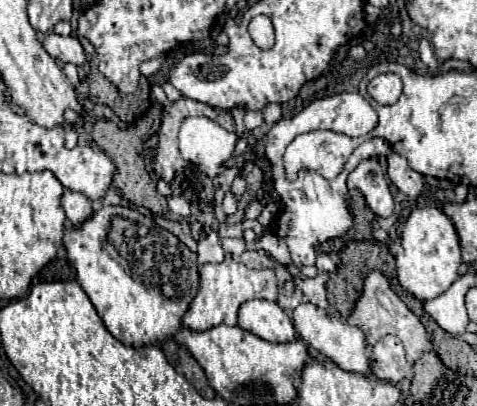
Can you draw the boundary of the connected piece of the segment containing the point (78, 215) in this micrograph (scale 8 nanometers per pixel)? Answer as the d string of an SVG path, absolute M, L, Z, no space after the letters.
M71 190L63 192L63 210L65 210L69 222L73 224L73 228L81 226L93 214L89 198L79 192L71 192Z

